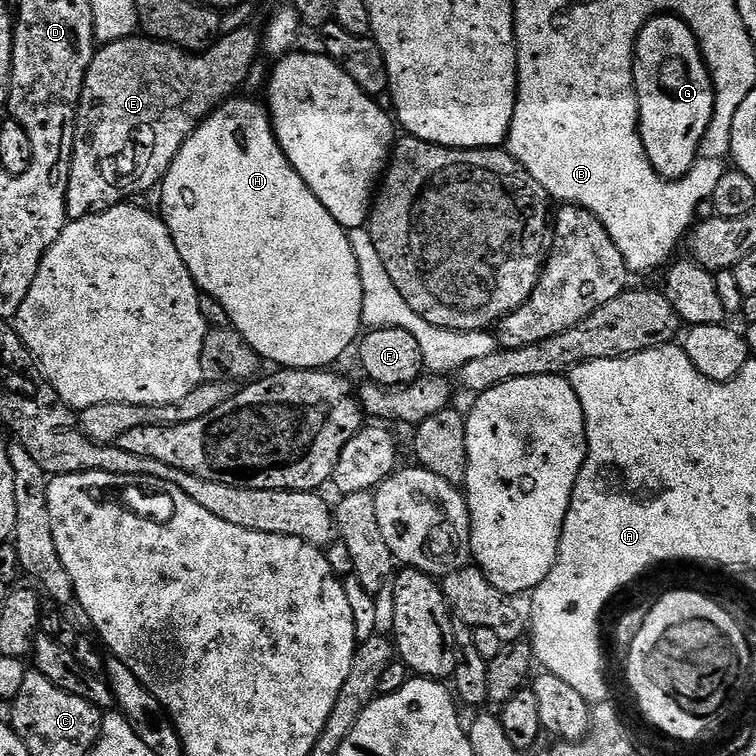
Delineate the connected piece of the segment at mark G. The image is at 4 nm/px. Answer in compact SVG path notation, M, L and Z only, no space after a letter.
M671 14L654 16L644 23L644 28L636 39L634 82L640 107L640 137L650 162L662 178L680 180L697 162L700 143L712 122L716 102L712 73L704 65L704 55L700 52L696 35L692 33L691 24Z

